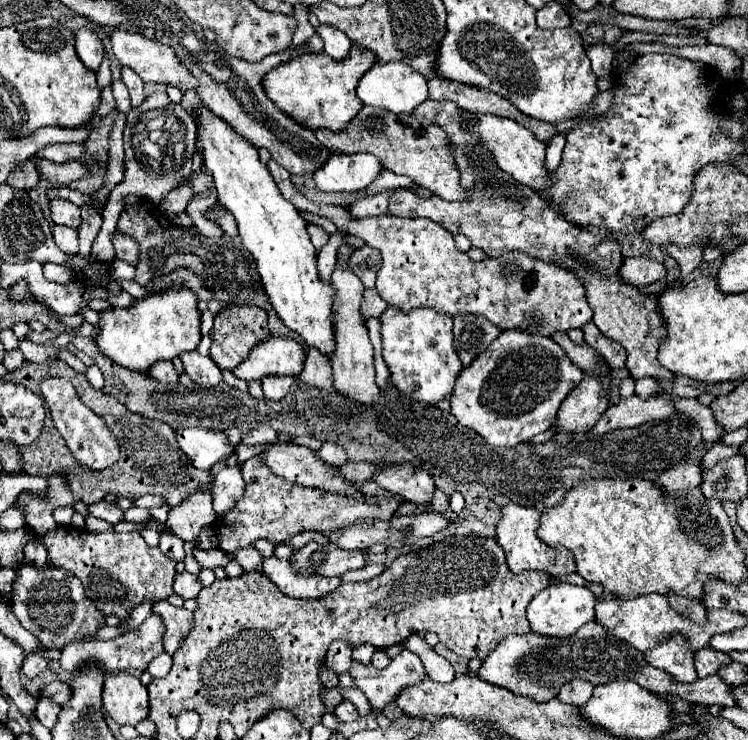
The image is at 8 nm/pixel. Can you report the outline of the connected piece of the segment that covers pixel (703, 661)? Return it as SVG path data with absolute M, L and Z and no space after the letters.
M704 647L704 649L698 649L694 653L694 659L696 659L696 673L698 677L708 677L708 675L714 675L720 671L720 667L732 663L730 655L728 653L720 653L720 651L714 651L710 647Z

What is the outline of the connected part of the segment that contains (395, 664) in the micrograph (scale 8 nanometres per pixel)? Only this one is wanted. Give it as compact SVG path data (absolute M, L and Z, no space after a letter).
M402 649L386 669L362 665L352 659L348 673L356 689L360 689L368 697L376 713L380 713L386 703L394 701L398 691L402 691L408 685L418 683L426 675L424 665L418 659L418 655L414 655L408 649Z

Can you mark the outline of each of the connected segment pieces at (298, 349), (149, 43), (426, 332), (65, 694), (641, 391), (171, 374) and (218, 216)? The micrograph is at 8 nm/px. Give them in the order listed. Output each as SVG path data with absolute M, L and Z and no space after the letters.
M270 335L258 343L246 361L242 361L232 373L244 381L262 379L264 375L300 375L304 369L306 351L296 339Z
M114 29L110 41L112 41L112 51L114 51L116 59L120 61L120 65L136 71L142 81L174 85L180 89L194 89L198 85L194 75L182 63L178 63L178 57L174 55L172 47L168 47L156 39L146 39L138 33L130 33L130 31L122 31L122 29Z
M386 307L382 319L382 357L390 369L392 383L416 401L438 403L452 393L462 363L452 345L452 317L428 307L402 313L396 307Z
M52 681L48 685L42 687L42 693L52 697L58 705L64 705L72 699L72 687L68 683L62 683L62 681Z
M642 377L636 381L636 395L642 399L646 399L658 391L660 391L660 387L658 387L656 379L652 379L652 377Z
M158 361L158 363L150 369L150 375L152 375L154 379L158 379L160 383L170 383L170 385L174 385L174 383L180 381L180 377L178 377L172 361Z
M216 203L214 207L212 207L212 215L214 215L214 223L226 233L226 235L236 235L238 231L236 231L236 219L234 219L234 215L228 211L228 209L224 209L220 203Z

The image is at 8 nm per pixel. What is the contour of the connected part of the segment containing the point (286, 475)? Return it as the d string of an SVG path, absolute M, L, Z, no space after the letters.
M292 443L268 445L262 451L262 457L270 471L290 483L320 487L344 495L362 495L348 481L344 481L330 465L322 463L316 451L310 451L306 447L298 447Z

